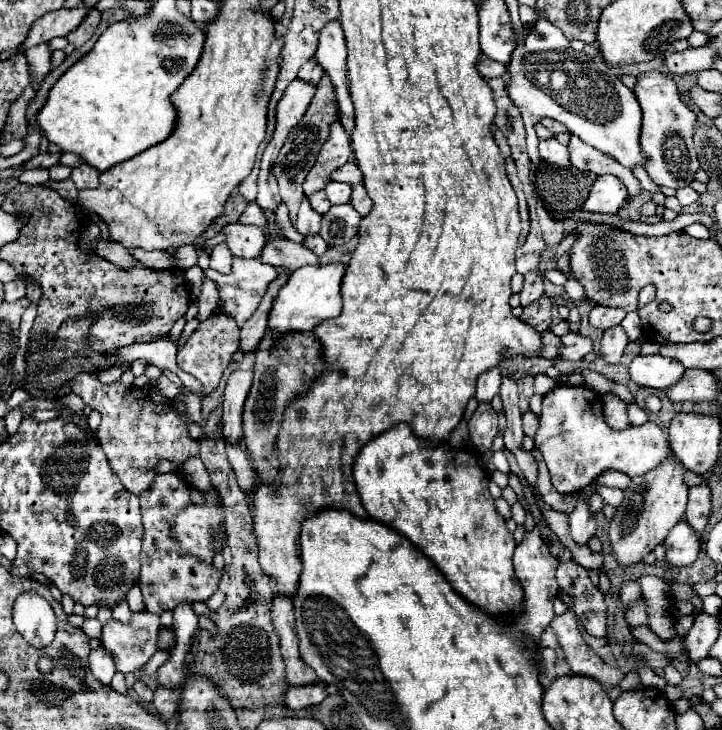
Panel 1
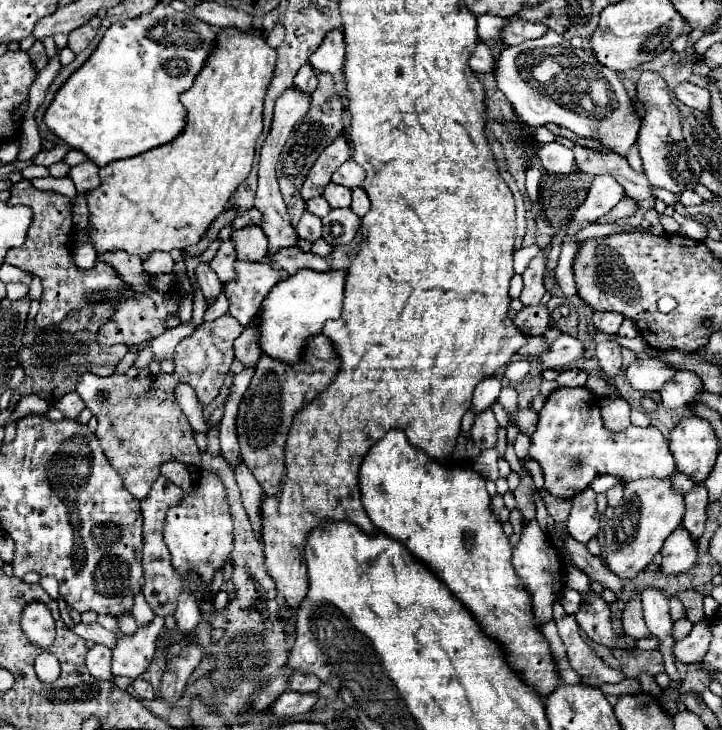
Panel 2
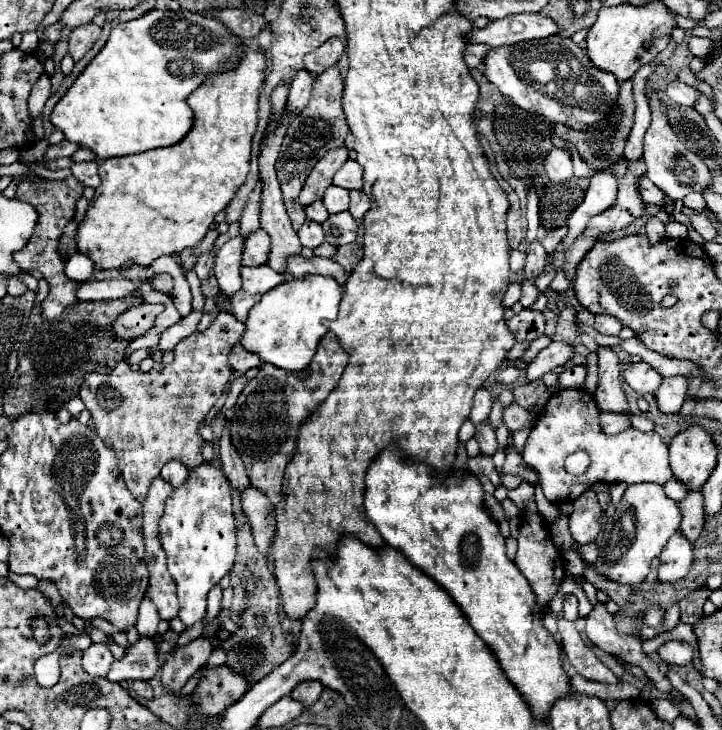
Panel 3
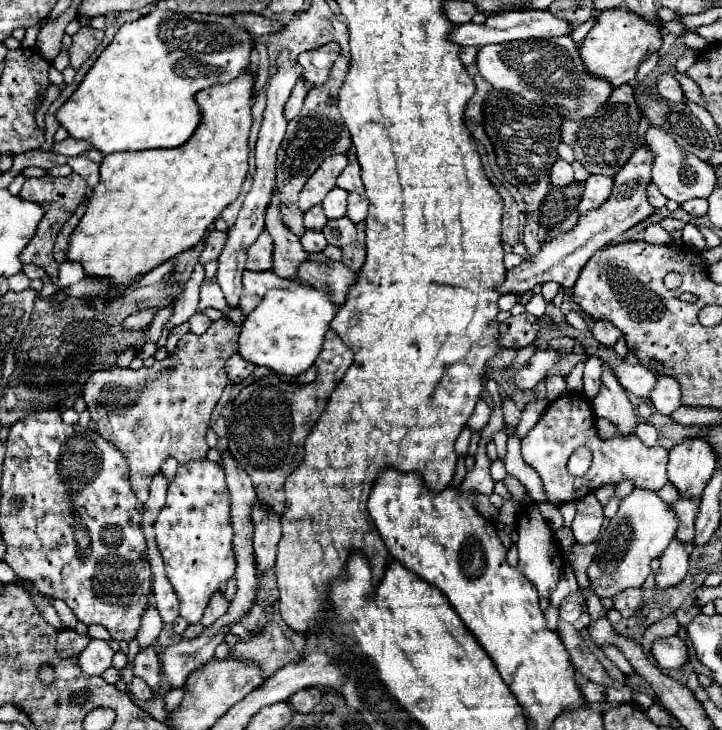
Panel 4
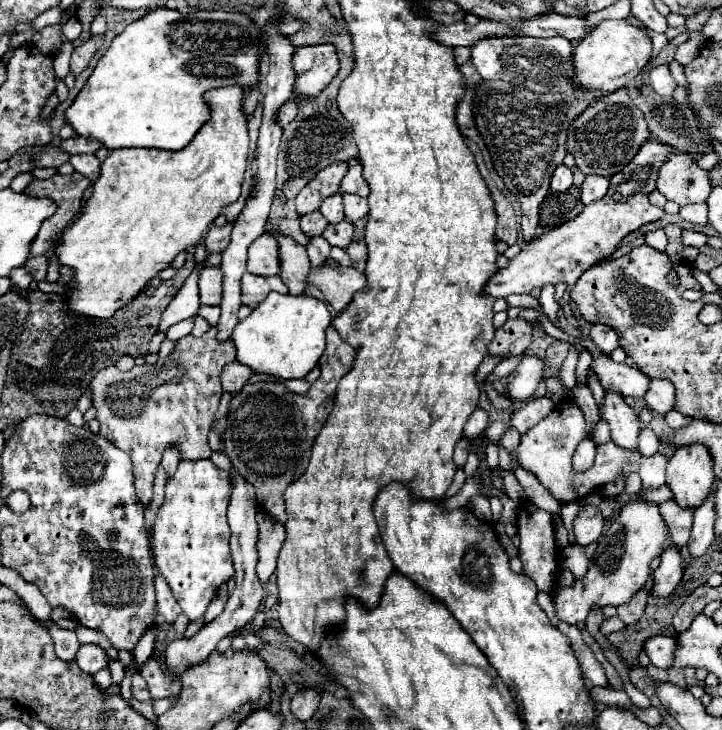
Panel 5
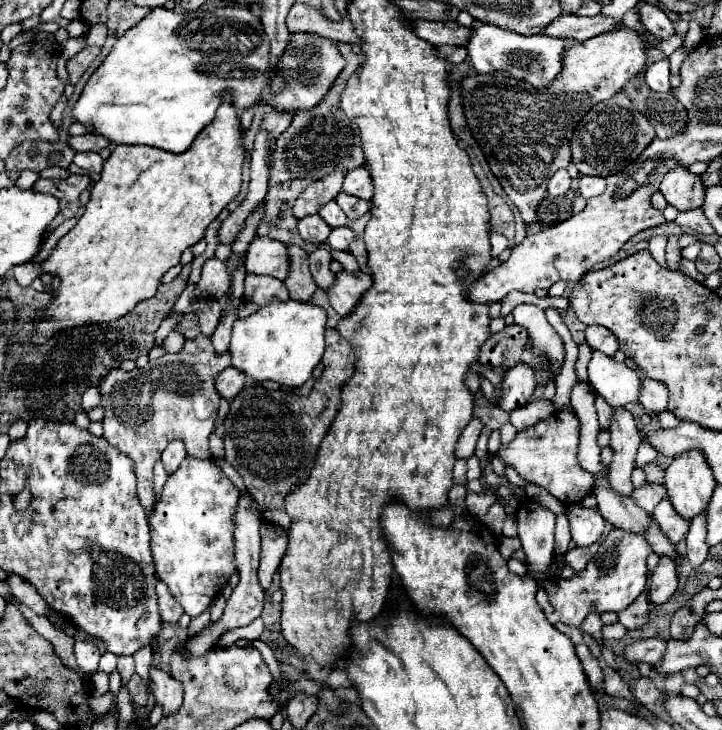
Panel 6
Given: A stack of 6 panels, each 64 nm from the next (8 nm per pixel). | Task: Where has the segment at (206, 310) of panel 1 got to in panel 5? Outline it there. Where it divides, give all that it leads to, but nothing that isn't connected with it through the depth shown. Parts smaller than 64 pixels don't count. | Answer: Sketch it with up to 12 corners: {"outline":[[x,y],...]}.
{"outline":[[232,222],[212,226],[206,234],[206,250],[222,252],[230,244]]}

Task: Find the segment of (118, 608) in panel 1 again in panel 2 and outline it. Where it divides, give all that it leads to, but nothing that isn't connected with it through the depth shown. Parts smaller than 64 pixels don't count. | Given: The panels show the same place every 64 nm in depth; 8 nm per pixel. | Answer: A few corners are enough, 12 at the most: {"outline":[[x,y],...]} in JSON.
{"outline":[[125,612],[117,622],[120,630],[128,635],[137,629],[134,617]]}

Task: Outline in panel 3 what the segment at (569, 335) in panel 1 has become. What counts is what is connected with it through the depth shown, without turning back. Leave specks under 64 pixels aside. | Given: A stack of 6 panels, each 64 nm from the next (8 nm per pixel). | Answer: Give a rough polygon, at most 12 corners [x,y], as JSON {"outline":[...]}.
{"outline":[[552,342],[526,366],[528,382],[564,366],[574,354],[566,342]]}

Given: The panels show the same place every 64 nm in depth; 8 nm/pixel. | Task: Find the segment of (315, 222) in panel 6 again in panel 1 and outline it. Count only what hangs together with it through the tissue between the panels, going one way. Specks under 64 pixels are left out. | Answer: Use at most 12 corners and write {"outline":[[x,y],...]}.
{"outline":[[324,190],[312,194],[310,206],[318,214],[326,214],[330,202]]}

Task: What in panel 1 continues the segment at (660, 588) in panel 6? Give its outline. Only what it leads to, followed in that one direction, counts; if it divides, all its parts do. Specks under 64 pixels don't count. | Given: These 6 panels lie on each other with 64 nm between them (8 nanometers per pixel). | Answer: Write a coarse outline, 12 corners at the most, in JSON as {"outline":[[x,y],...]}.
{"outline":[[682,520],[666,536],[666,564],[698,558],[700,536]]}

